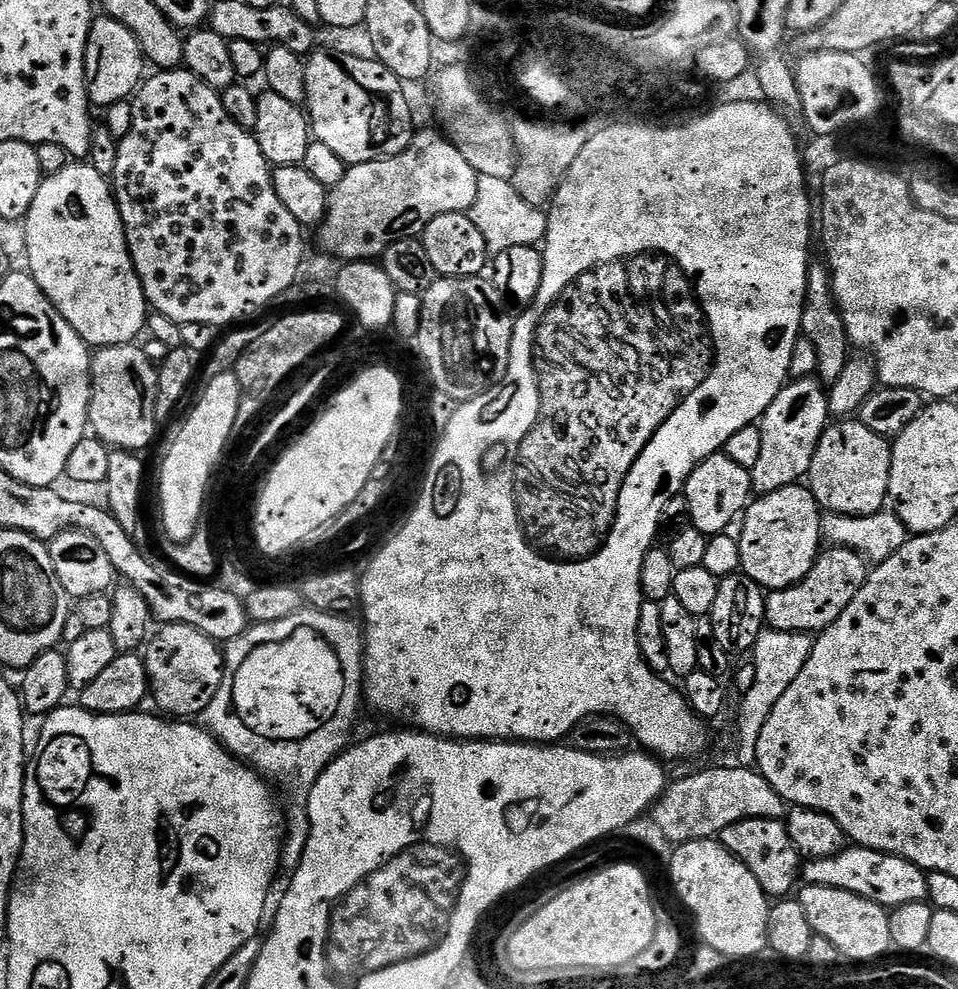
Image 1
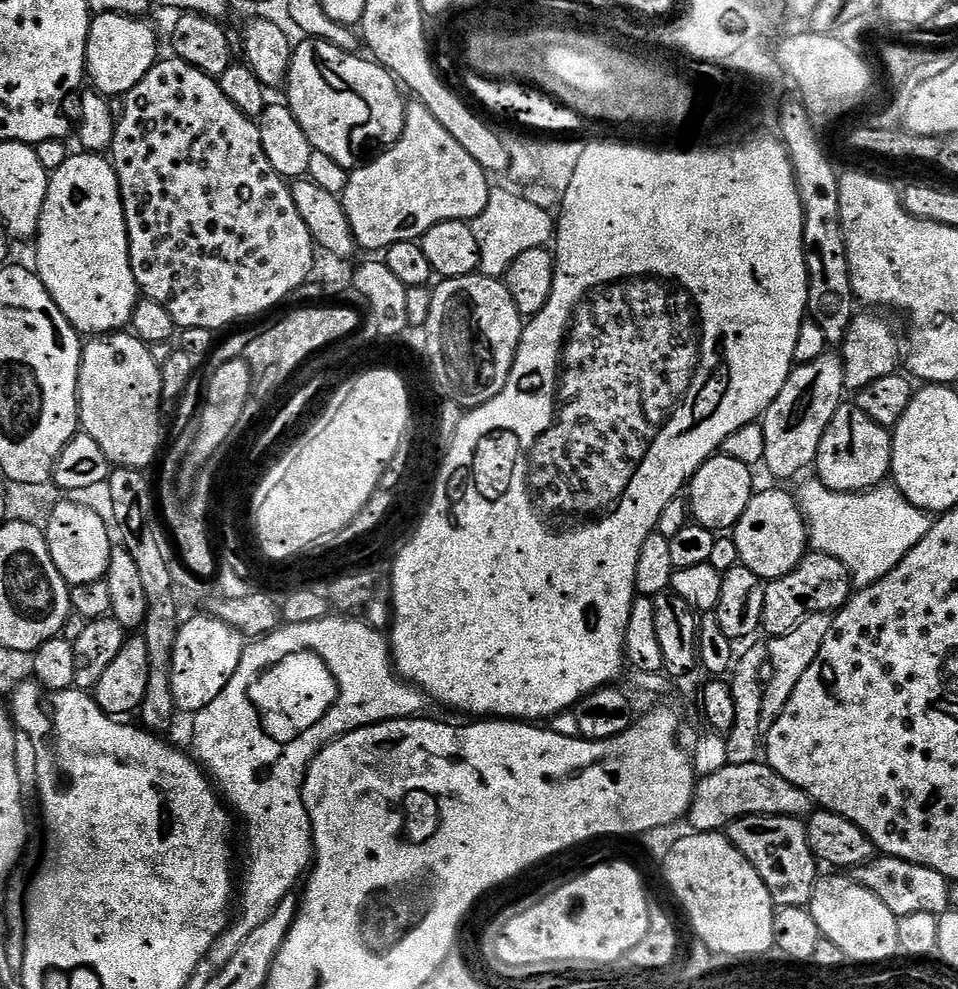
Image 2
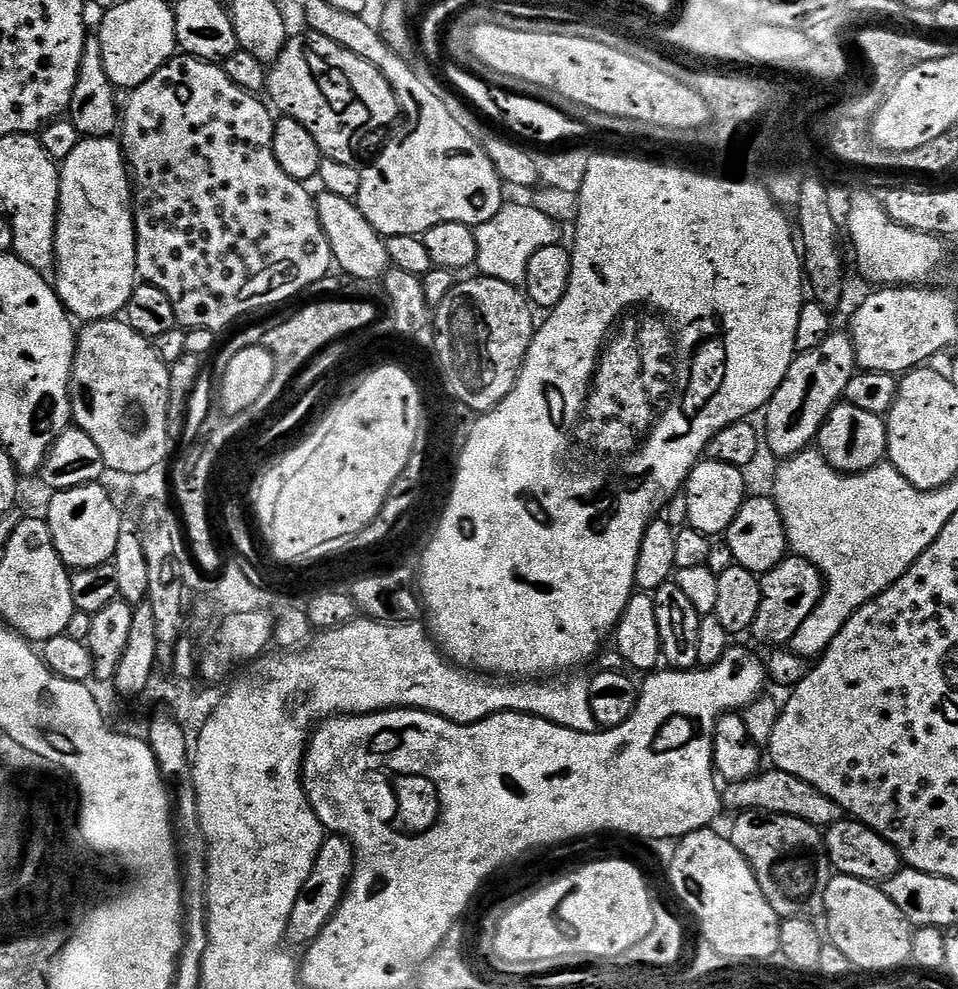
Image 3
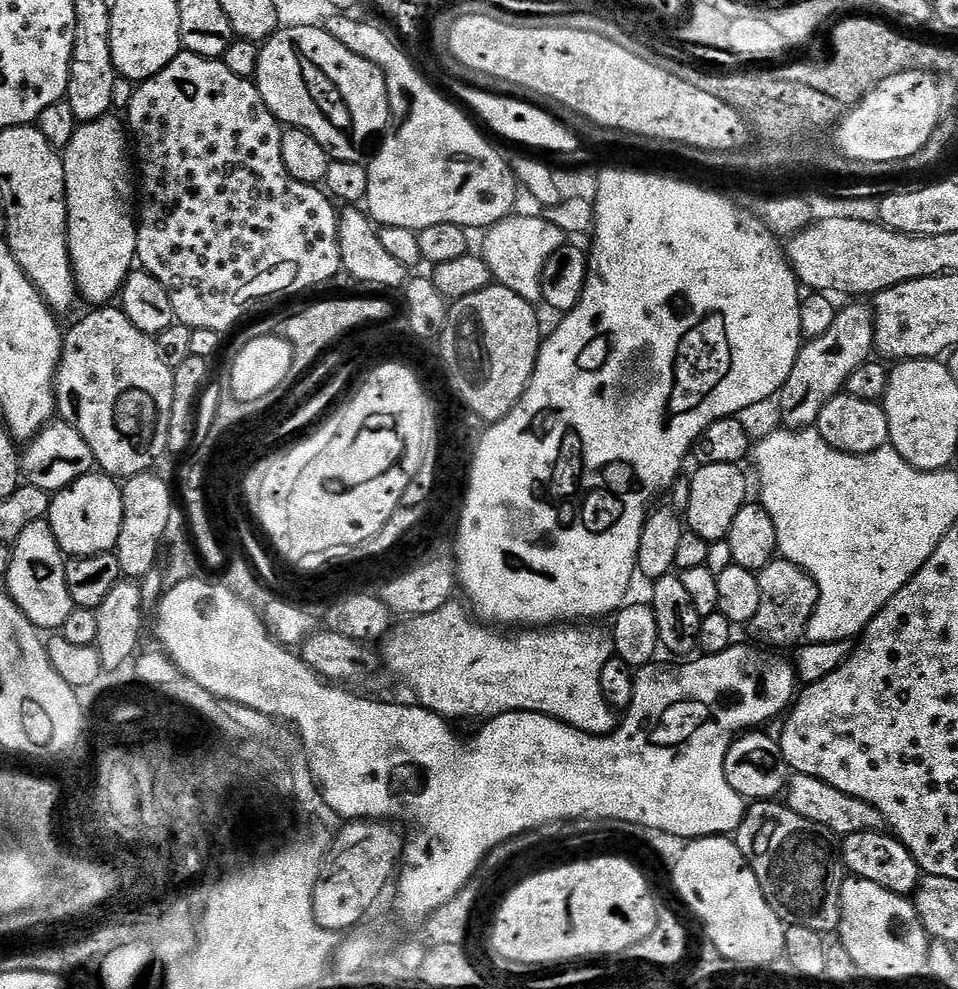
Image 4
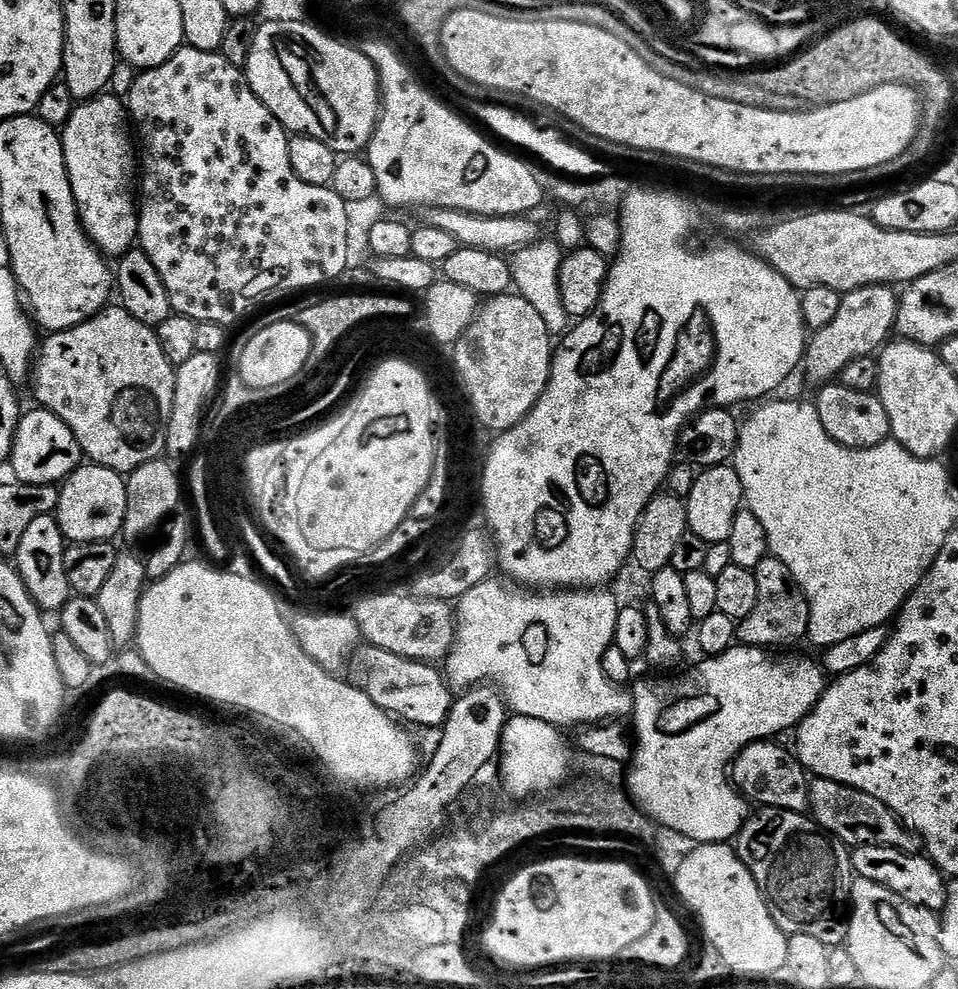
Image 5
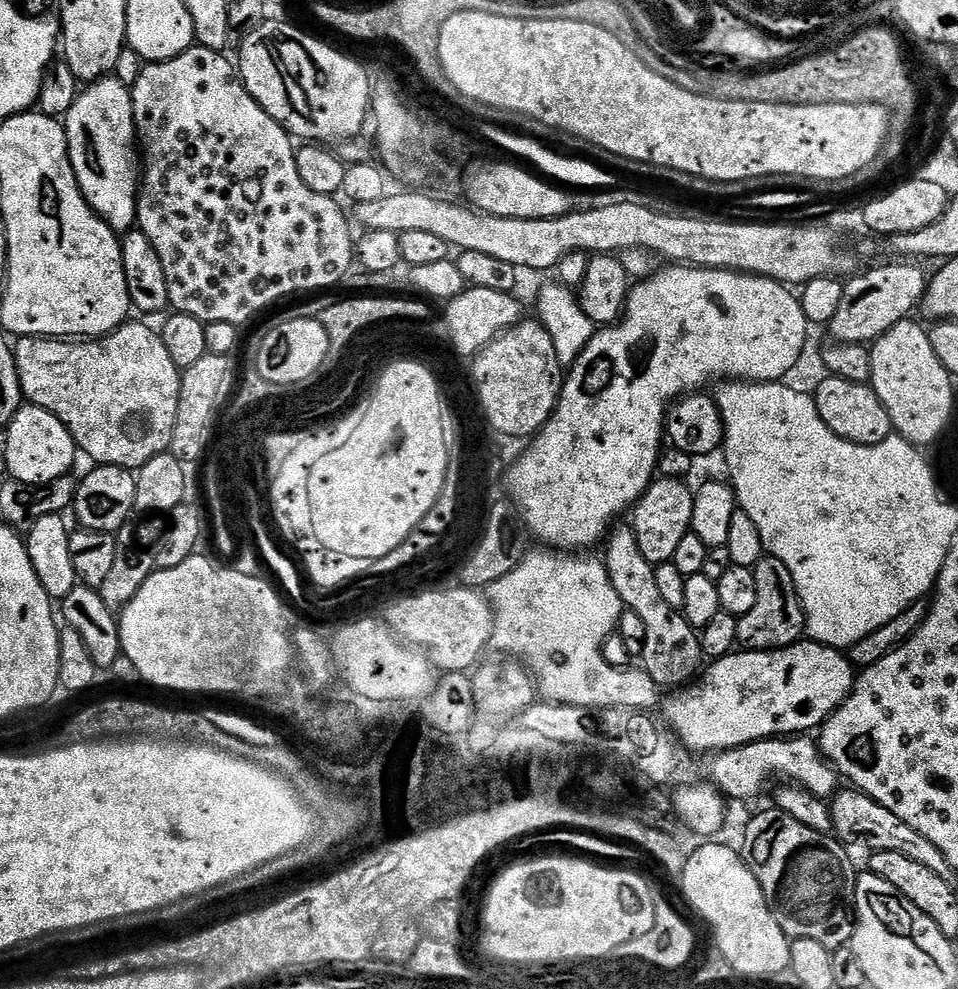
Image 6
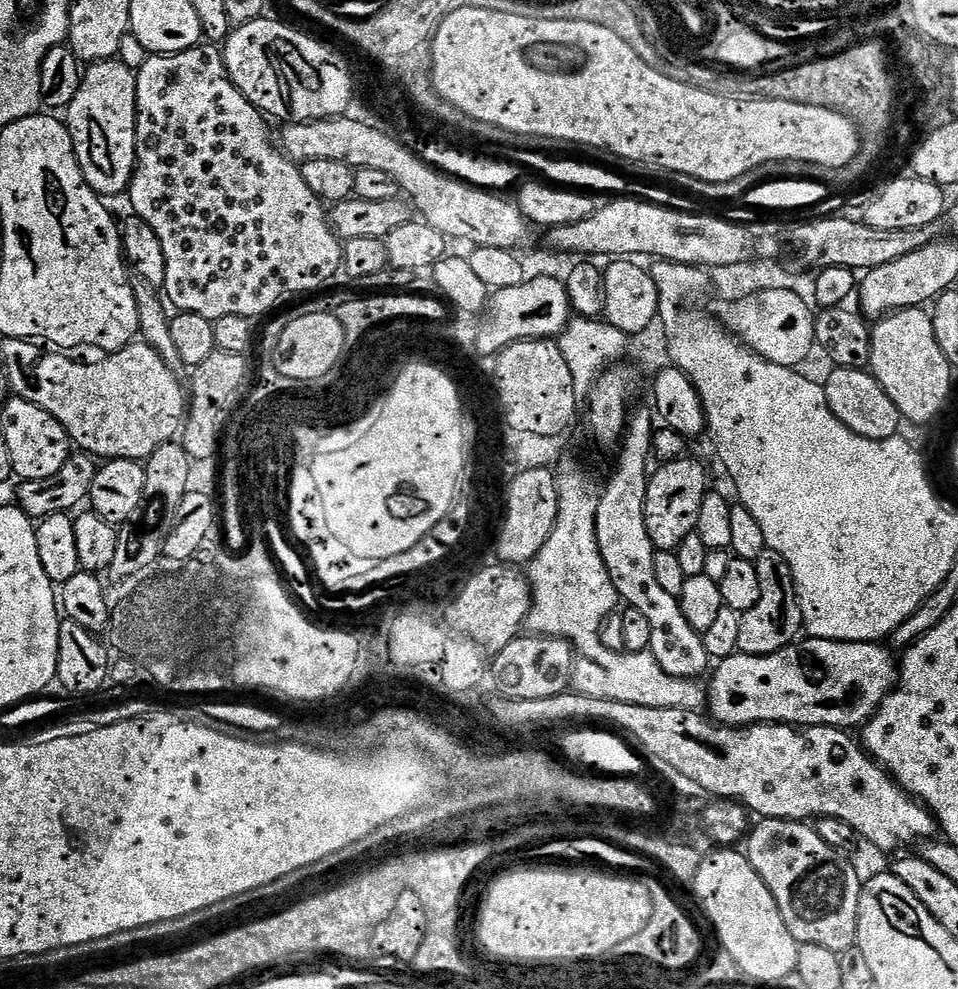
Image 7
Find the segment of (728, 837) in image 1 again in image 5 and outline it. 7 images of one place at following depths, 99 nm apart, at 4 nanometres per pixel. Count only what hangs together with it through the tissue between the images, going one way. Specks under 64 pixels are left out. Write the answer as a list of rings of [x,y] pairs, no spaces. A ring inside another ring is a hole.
[[[760,808],[757,816],[745,819],[740,835],[735,837],[734,847],[740,861],[750,870],[754,882],[760,887],[766,906],[784,935],[811,934],[818,942],[840,946],[848,938],[848,922],[852,902],[852,854],[848,845],[832,836],[811,815],[791,812],[781,808]]]

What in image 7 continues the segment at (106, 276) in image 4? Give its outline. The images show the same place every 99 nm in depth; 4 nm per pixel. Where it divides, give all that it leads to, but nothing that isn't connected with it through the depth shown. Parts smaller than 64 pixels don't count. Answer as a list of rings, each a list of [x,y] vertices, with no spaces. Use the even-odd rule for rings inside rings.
[[[119,58],[89,63],[83,69],[78,94],[74,94],[74,102],[66,109],[66,123],[70,138],[74,142],[74,154],[78,158],[78,166],[82,170],[86,182],[96,191],[96,195],[101,198],[109,198],[108,196],[116,196],[119,192],[120,195],[127,193],[128,186],[132,183],[132,172],[136,168],[136,72],[126,67]]]

